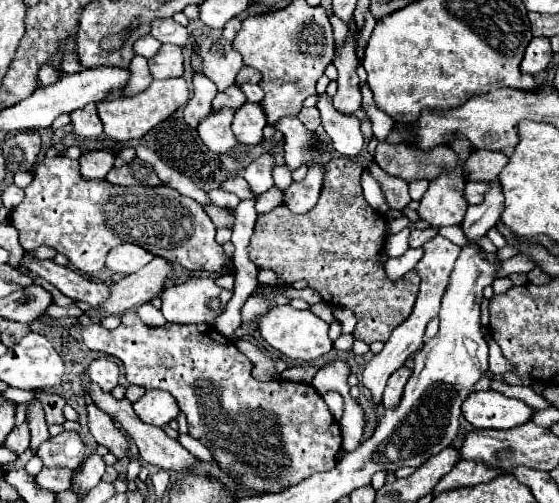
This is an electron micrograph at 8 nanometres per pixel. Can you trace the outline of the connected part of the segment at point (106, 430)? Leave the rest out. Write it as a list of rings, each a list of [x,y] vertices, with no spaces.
[[[87,405],[87,413],[89,413],[89,431],[95,437],[95,441],[107,447],[109,453],[113,453],[117,459],[125,459],[129,443],[127,437],[117,429],[113,419],[97,405]]]

